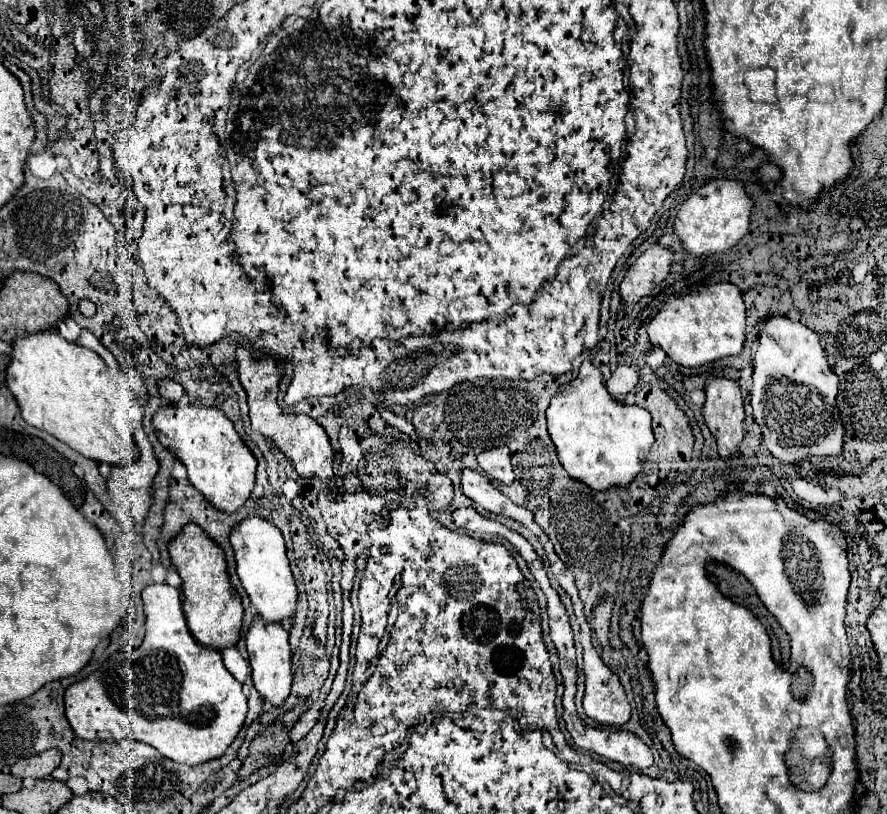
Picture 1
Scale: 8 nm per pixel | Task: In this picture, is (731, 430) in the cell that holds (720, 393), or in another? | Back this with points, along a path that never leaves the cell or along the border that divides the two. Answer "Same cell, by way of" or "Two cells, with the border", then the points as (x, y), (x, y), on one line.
Same cell, by way of (727, 411)

